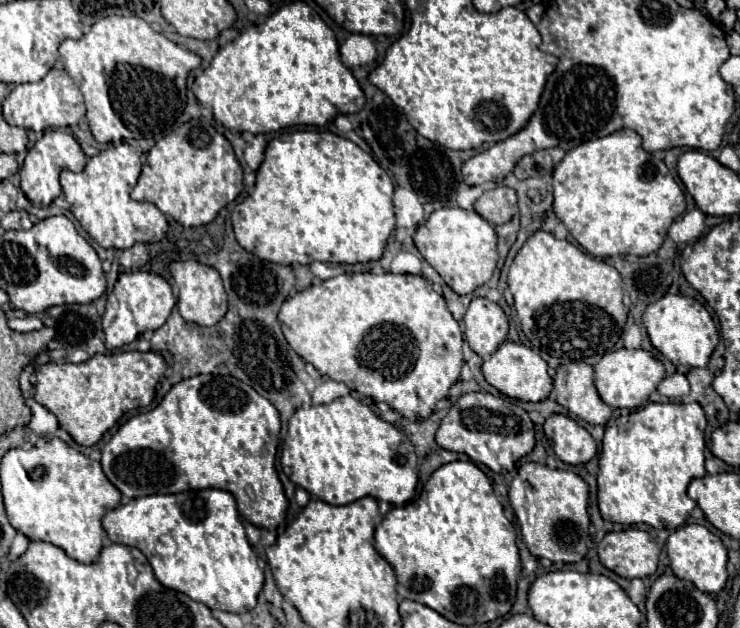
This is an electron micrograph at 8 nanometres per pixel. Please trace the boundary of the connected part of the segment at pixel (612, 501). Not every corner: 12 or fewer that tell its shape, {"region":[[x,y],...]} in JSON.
{"region":[[650,402],[606,428],[598,508],[682,526],[706,476],[698,402]]}

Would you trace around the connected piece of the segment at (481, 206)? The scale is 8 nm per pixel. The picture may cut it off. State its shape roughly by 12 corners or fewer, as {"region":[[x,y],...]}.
{"region":[[488,190],[474,210],[492,226],[506,224],[516,210],[516,192]]}

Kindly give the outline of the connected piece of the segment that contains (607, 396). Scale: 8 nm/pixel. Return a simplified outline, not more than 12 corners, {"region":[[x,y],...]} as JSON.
{"region":[[614,350],[594,366],[600,398],[638,408],[664,378],[646,350]]}

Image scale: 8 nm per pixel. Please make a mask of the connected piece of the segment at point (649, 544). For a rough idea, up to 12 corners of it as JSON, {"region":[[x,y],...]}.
{"region":[[638,528],[608,532],[600,562],[622,578],[656,572],[660,546]]}

